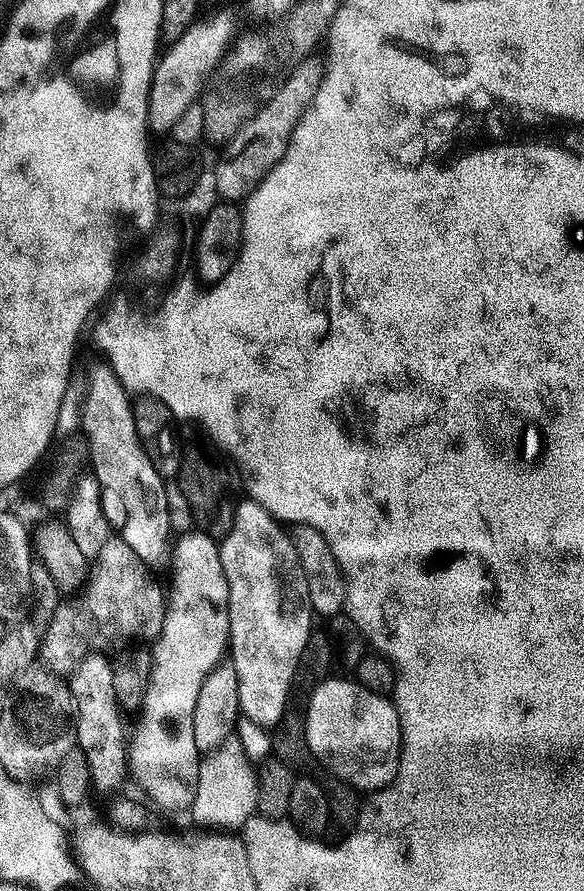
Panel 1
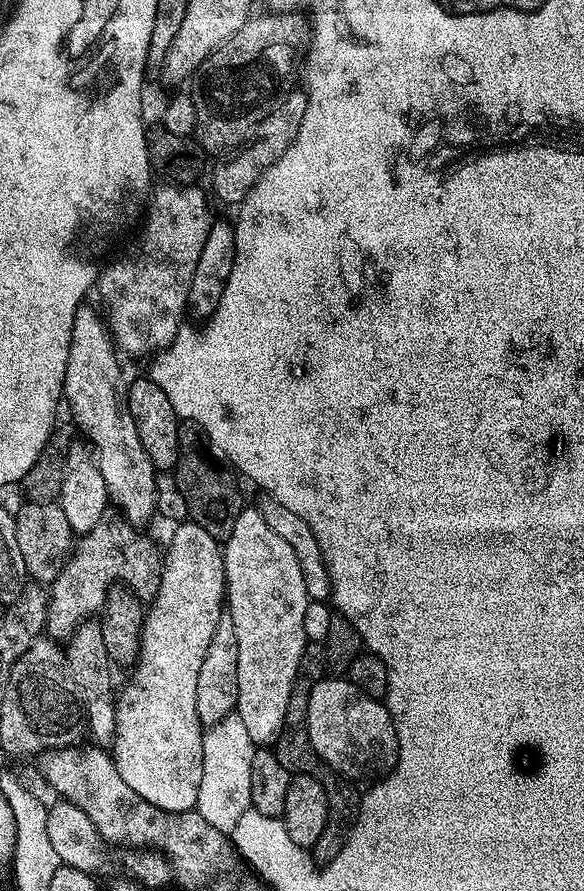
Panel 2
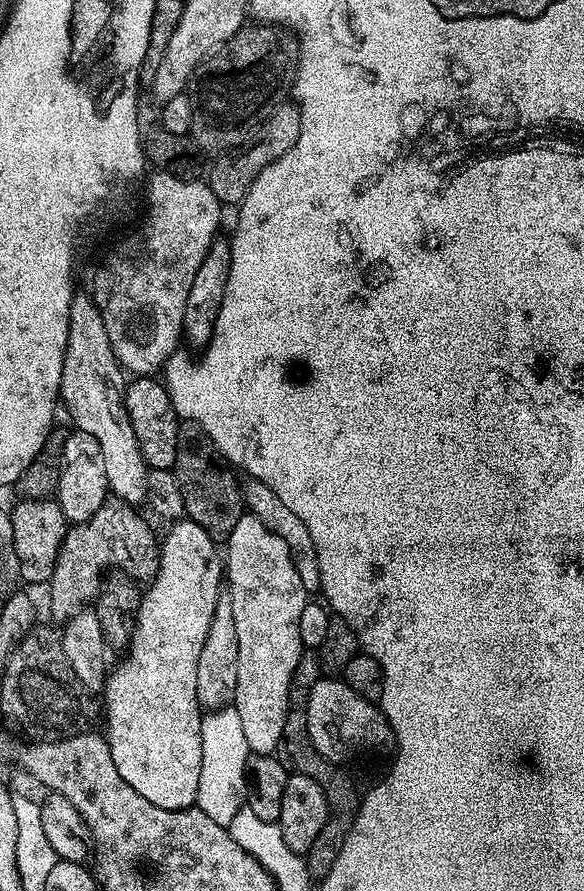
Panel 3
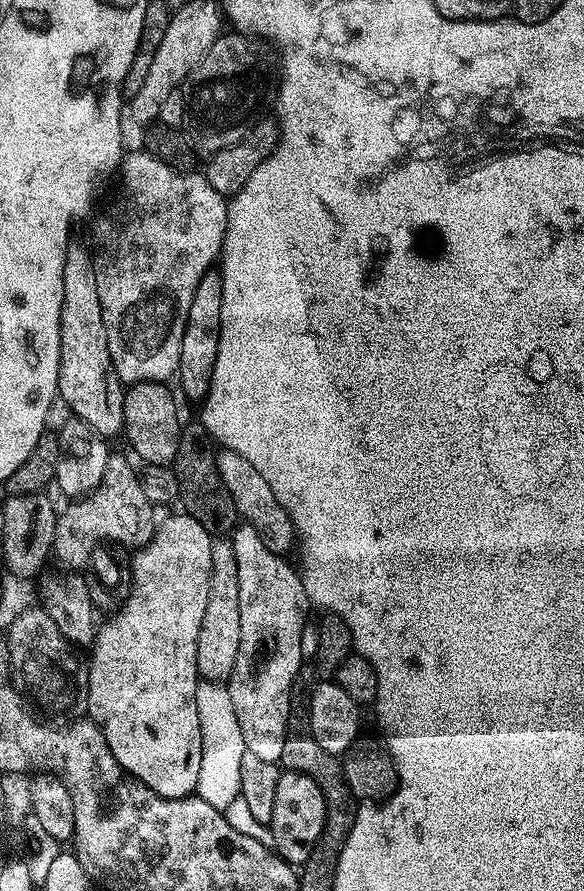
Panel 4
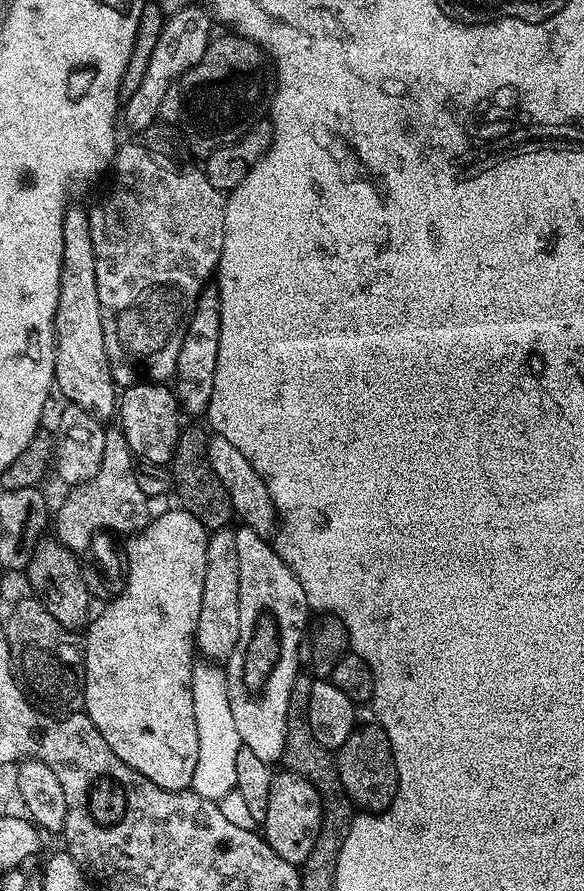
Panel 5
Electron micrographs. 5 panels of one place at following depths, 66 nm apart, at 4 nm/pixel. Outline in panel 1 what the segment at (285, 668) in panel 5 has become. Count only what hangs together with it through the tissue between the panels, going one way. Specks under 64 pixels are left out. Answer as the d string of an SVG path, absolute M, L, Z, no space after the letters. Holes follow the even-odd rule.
M244 498L237 503L230 534L226 534L218 544L222 570L226 570L228 583L228 643L230 663L238 674L240 710L245 721L259 724L267 730L275 729L276 723L290 707L288 695L292 692L292 679L295 676L297 679L301 671L304 648L308 644L308 637L314 632L314 613L306 574L292 545L291 535L280 528L283 528L281 521L270 515L257 500Z

